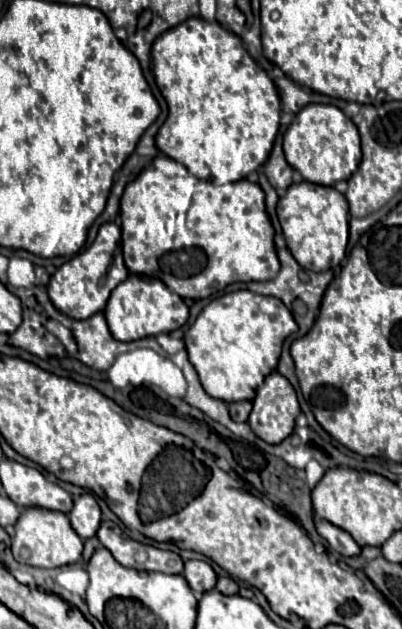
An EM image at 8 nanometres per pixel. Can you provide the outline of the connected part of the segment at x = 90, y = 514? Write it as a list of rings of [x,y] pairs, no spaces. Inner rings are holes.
[[[85,493],[75,499],[73,509],[69,511],[69,521],[81,539],[89,539],[97,533],[101,523],[101,509],[91,493]]]

